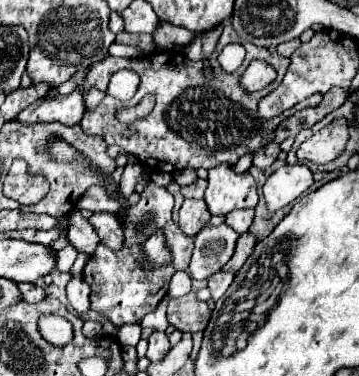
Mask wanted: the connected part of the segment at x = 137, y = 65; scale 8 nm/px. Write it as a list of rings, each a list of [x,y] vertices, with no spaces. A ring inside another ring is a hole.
[[[224,20],[222,28],[224,28],[224,32],[216,44],[214,54],[210,56],[212,74],[214,74],[214,78],[210,78],[210,80],[204,76],[200,62],[190,62],[184,56],[180,56],[178,52],[166,54],[166,50],[151,53],[150,56],[134,58],[134,60],[108,56],[106,60],[94,64],[88,70],[86,78],[76,86],[84,94],[88,94],[88,90],[92,86],[106,92],[110,76],[122,68],[132,68],[134,72],[138,72],[140,86],[138,86],[136,96],[124,104],[122,104],[122,100],[118,100],[114,96],[104,96],[94,110],[84,114],[84,118],[80,122],[82,132],[98,134],[106,140],[106,144],[118,144],[118,146],[126,148],[150,172],[164,170],[164,172],[176,174],[184,168],[212,170],[220,164],[234,166],[244,154],[254,154],[258,148],[262,148],[266,142],[270,142],[274,138],[274,130],[278,128],[278,124],[282,120],[286,120],[290,116],[290,112],[284,112],[274,120],[264,120],[264,118],[258,120],[258,100],[262,96],[260,94],[246,96],[246,92],[240,88],[238,80],[240,80],[242,72],[246,70],[246,66],[250,64],[250,60],[258,58],[258,60],[266,60],[268,64],[272,64],[276,68],[276,72],[278,72],[276,88],[278,88],[280,80],[284,78],[284,74],[288,70],[290,58],[286,58],[278,52],[270,52],[268,48],[260,48],[260,46],[244,42],[244,48],[246,48],[244,64],[236,72],[226,74],[222,70],[222,66],[218,64],[218,54],[222,52],[222,48],[226,44],[242,42],[242,40],[236,36],[230,20]],[[146,94],[154,94],[156,104],[154,104],[154,110],[144,120],[136,120],[132,124],[124,124],[124,122],[116,120],[116,112],[122,110],[122,106],[124,108],[136,106]]]

